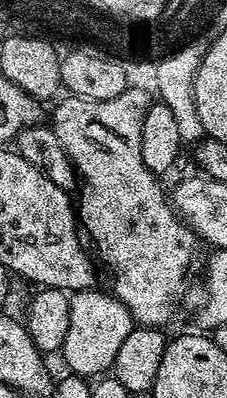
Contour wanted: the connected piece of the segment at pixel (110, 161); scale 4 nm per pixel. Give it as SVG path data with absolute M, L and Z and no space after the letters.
M131 85L120 96L112 100L88 100L73 96L63 97L63 102L54 110L52 129L56 140L60 142L77 177L86 181L86 191L76 198L76 217L84 231L90 237L89 245L94 245L93 253L98 253L97 261L110 269L114 277L112 293L121 300L124 308L133 316L138 326L166 328L178 310L178 301L186 290L186 277L190 274L190 265L198 254L200 239L174 212L171 199L162 191L159 175L153 174L142 163L140 156L140 128L144 125L144 112L148 112L152 101L149 89Z

